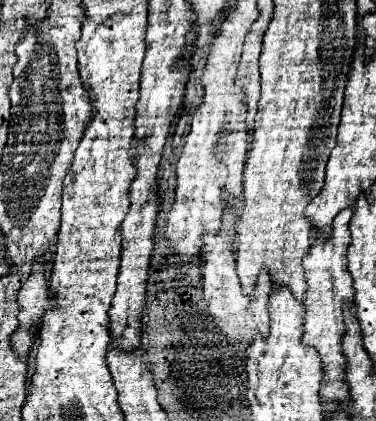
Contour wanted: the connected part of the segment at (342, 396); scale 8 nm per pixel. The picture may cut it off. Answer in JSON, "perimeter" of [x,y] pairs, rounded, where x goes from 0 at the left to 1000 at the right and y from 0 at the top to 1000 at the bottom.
{"perimeter":[[[918,492],[912,501],[896,506],[886,520],[880,558],[864,563],[859,549],[838,549],[832,577],[822,601],[806,615],[811,634],[811,658],[816,658],[816,701],[811,701],[811,724],[816,724],[816,758],[806,777],[806,810],[811,819],[843,824],[854,857],[859,857],[859,905],[854,905],[854,952],[923,952],[928,948],[928,924],[918,914],[918,848],[907,838],[907,800],[918,786],[912,772],[912,715],[939,715],[939,663],[934,648],[923,644],[923,587],[934,577],[934,553],[928,553],[928,525],[939,511],[939,492]]]}

